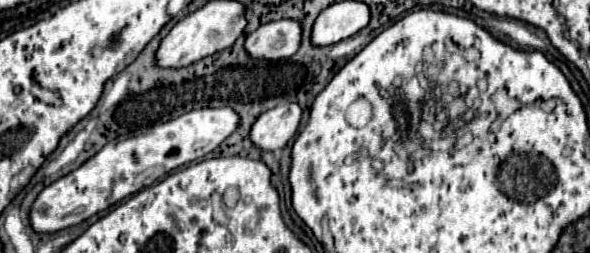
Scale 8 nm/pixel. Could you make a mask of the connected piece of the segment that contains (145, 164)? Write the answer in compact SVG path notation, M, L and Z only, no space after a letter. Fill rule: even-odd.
M202 109L184 113L178 119L162 123L162 127L148 127L142 135L120 137L106 143L94 157L90 157L76 171L60 177L44 187L34 199L28 219L36 233L56 233L60 229L78 225L88 217L108 209L110 205L138 193L156 179L168 175L180 165L202 159L214 151L238 127L238 113L224 109Z

